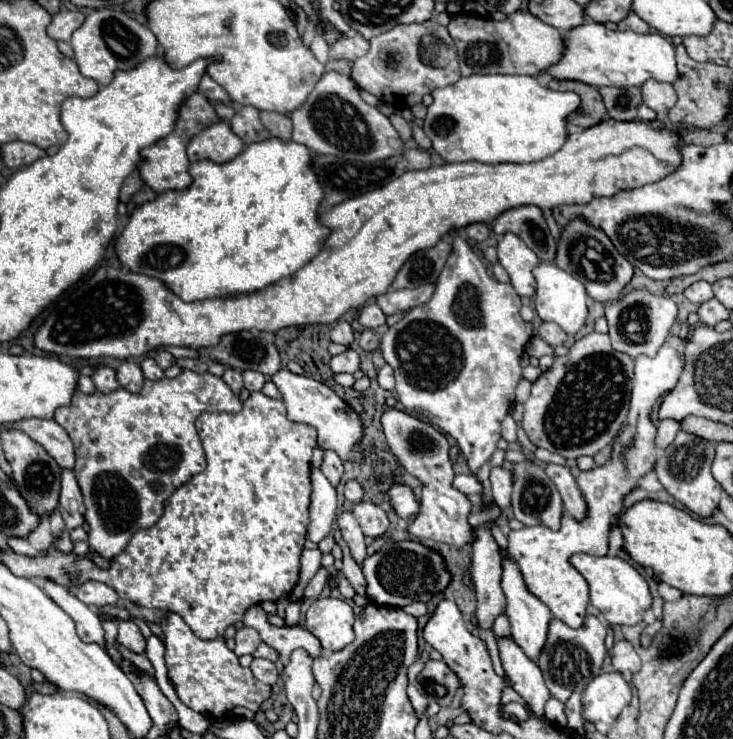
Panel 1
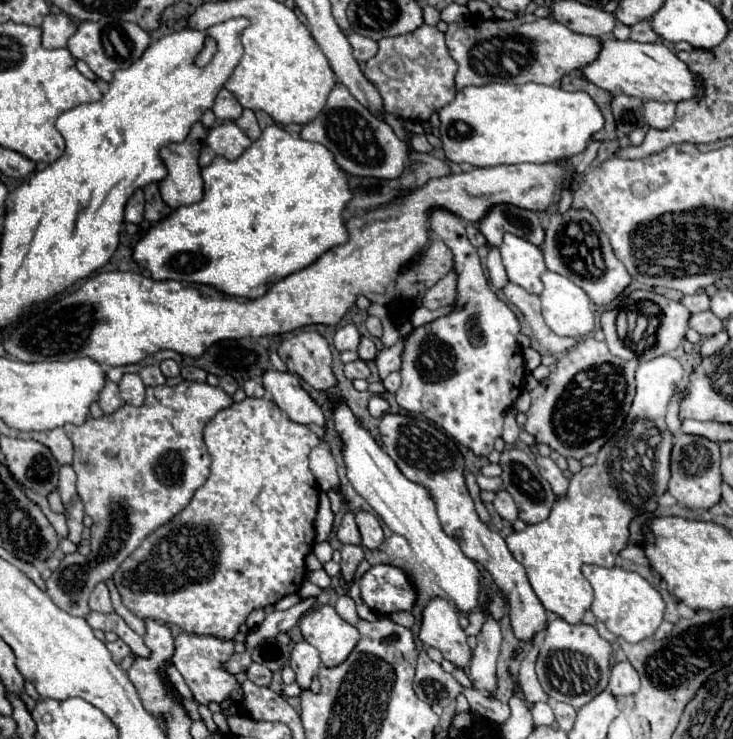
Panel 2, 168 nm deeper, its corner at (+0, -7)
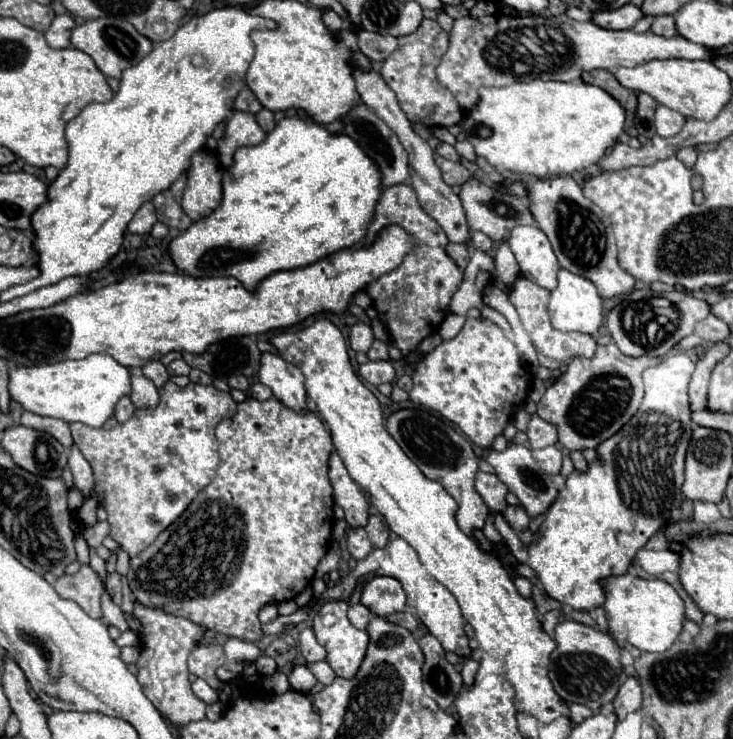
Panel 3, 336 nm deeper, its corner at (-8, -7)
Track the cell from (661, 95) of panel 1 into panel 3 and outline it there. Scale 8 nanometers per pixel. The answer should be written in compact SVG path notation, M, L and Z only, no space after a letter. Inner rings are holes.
M658 106L654 124L656 124L656 132L658 132L660 136L668 138L668 136L678 134L678 130L684 126L684 122L686 122L686 118L684 118L682 114L678 114L676 110L666 108L666 106Z

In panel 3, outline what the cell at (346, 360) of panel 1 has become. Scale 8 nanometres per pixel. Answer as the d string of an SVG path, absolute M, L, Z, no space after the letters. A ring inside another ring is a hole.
M368 360L366 364L360 366L360 376L362 376L364 380L368 380L370 384L378 386L378 384L382 384L382 382L392 382L394 376L396 376L396 372L394 372L394 366L392 366L390 362L384 362L384 360L380 360L380 362L370 362L370 360Z

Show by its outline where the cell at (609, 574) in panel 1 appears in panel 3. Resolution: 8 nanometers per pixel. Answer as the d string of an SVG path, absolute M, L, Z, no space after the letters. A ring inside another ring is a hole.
M608 576L600 580L606 602L606 618L612 632L626 630L628 642L638 650L646 652L664 652L668 650L682 630L682 622L686 622L685 604L676 594L676 590L660 580L660 578L640 578L640 576Z

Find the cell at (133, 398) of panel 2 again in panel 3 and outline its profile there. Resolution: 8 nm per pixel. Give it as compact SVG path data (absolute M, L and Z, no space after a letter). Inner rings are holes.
M132 376L132 392L130 400L134 402L136 408L146 408L146 406L156 406L158 404L158 390L152 380L146 376Z

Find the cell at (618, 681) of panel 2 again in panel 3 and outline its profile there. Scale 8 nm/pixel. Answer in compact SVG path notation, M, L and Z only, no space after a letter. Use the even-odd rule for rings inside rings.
M628 676L624 684L618 690L618 696L614 698L614 712L622 720L626 714L638 710L642 706L642 688L640 682L634 676Z

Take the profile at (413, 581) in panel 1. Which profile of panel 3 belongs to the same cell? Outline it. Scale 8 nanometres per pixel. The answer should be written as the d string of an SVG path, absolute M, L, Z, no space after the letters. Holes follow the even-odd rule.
M374 576L362 590L360 600L372 614L390 616L394 612L404 612L406 592L402 584L392 576Z

